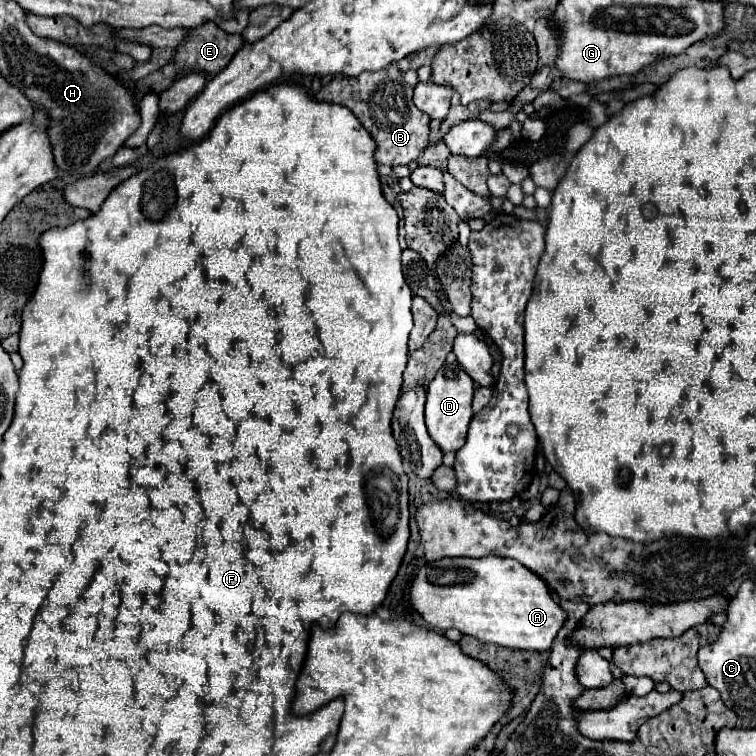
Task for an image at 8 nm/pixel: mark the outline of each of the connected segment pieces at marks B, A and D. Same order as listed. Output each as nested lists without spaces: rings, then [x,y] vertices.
[[[388,65],[386,69],[374,73],[360,73],[358,77],[346,77],[338,73],[330,83],[322,85],[322,89],[316,93],[316,99],[348,107],[374,137],[378,147],[374,157],[382,165],[408,165],[410,161],[418,159],[428,145],[430,117],[412,103],[412,87],[406,85],[396,65]]]
[[[482,557],[482,559],[438,559],[438,561],[420,561],[416,577],[410,587],[410,605],[412,609],[434,629],[458,629],[464,635],[472,635],[482,643],[494,643],[508,649],[526,649],[526,651],[548,651],[556,639],[560,627],[566,621],[566,613],[550,597],[546,583],[522,567],[514,559],[502,557]]]
[[[442,365],[436,377],[428,385],[428,401],[426,401],[426,427],[430,437],[442,447],[444,451],[458,451],[466,439],[468,425],[472,419],[472,395],[474,395],[474,381],[462,369],[462,365]]]

